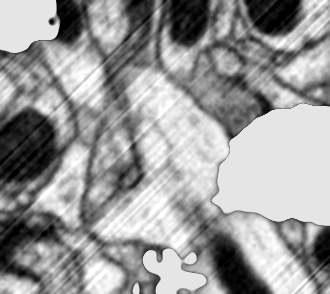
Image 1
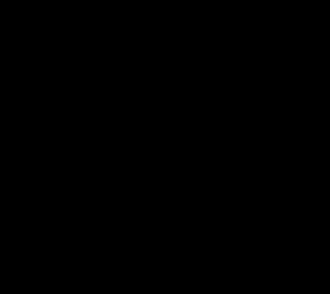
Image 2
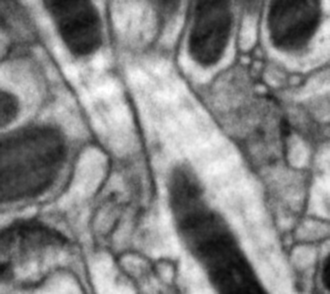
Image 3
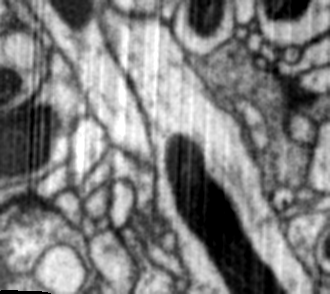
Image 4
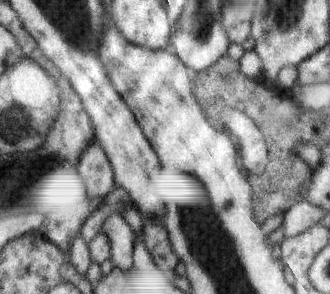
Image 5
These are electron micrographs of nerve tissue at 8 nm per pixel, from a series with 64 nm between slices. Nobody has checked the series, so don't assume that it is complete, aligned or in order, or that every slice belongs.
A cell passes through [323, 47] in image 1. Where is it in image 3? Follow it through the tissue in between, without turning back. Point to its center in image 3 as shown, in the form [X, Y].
[319, 86]

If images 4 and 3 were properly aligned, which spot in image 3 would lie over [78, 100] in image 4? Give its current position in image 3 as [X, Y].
[80, 125]

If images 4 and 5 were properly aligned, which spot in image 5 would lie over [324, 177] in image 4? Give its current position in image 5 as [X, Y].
[319, 194]

